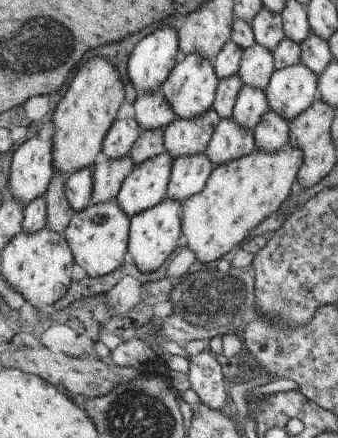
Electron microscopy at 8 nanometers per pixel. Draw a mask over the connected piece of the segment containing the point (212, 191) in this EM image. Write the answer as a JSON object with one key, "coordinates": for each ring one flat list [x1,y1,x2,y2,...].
{"coordinates":[[287,144,279,152,263,152,255,147,249,156,243,156,239,160,231,160,227,164,218,166,213,171,207,188,199,196,188,199,184,204,183,232,188,240,187,246,197,254,197,260,203,263,219,260,223,254,229,254,229,250,237,246,251,232,251,228,255,228,263,218,269,218,271,212,275,212,288,200,291,186,302,165,301,148,291,148]]}

